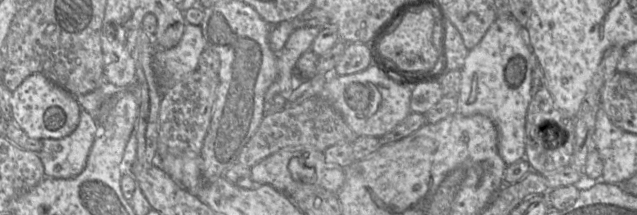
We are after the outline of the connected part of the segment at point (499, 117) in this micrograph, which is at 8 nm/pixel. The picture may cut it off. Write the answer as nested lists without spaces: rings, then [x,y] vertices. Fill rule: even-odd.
[[[496,18],[481,41],[471,50],[461,69],[461,84],[457,112],[464,116],[482,114],[495,124],[498,131],[498,152],[507,165],[525,159],[525,126],[531,100],[532,72],[538,64],[526,27],[510,18]]]

